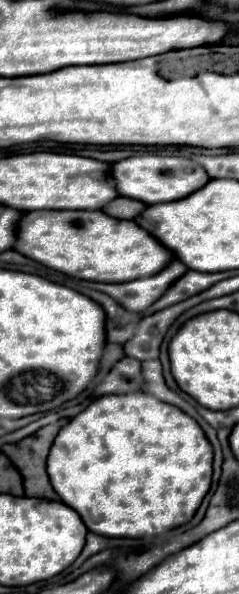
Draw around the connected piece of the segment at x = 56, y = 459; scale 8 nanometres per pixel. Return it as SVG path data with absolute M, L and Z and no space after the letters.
M150 393L104 395L58 433L48 455L48 475L60 499L82 517L92 533L106 537L154 537L194 517L210 489L212 445L190 415L158 401Z

